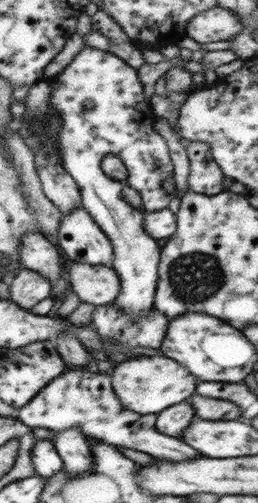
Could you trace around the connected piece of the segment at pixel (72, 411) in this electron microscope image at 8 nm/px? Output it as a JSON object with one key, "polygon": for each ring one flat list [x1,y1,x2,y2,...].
{"polygon":[[92,367,83,370,71,370,52,379,35,395,34,399,18,408,18,417,28,427,50,429,54,432,68,428,81,427,90,441,96,440,107,444,126,447,148,453,153,458,166,461,186,461,200,457,200,453,179,439,160,433,155,428,157,414,137,414,122,406,111,384,108,373,100,375]]}

